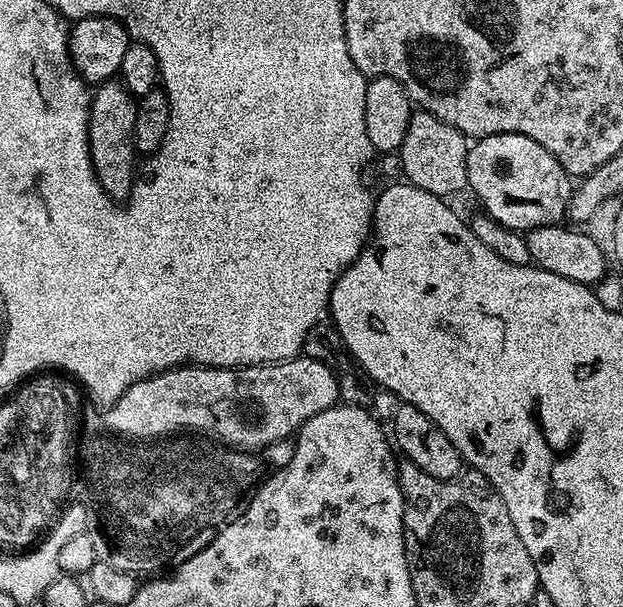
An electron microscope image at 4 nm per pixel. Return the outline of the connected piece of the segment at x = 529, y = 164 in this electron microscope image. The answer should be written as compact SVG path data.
M492 134L491 136L483 136L475 139L469 145L470 153L468 154L468 178L466 179L469 191L474 191L474 196L483 204L485 211L494 220L500 221L504 226L516 228L519 230L531 230L536 227L544 227L548 224L558 224L562 220L561 216L567 215L570 206L570 197L572 195L572 180L566 175L566 171L560 166L560 162L552 154L548 154L548 150L544 150L544 146L540 146L540 142L532 142L532 138L528 138L524 134Z

